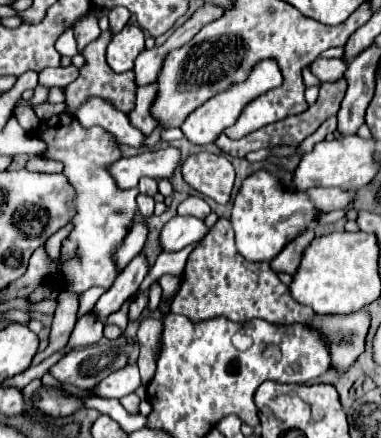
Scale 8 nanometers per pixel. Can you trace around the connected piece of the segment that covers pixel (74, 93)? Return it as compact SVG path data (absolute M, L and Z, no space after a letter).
M112 29L102 31L100 39L88 43L88 47L84 47L84 51L80 53L86 59L86 63L84 63L84 67L80 67L78 79L66 87L66 103L68 103L70 109L74 109L76 105L80 105L86 97L98 95L98 97L104 97L104 99L112 101L124 113L132 111L132 107L136 103L136 79L134 79L134 71L114 73L108 67L108 63L106 63L106 47L108 47L110 39L112 39Z

